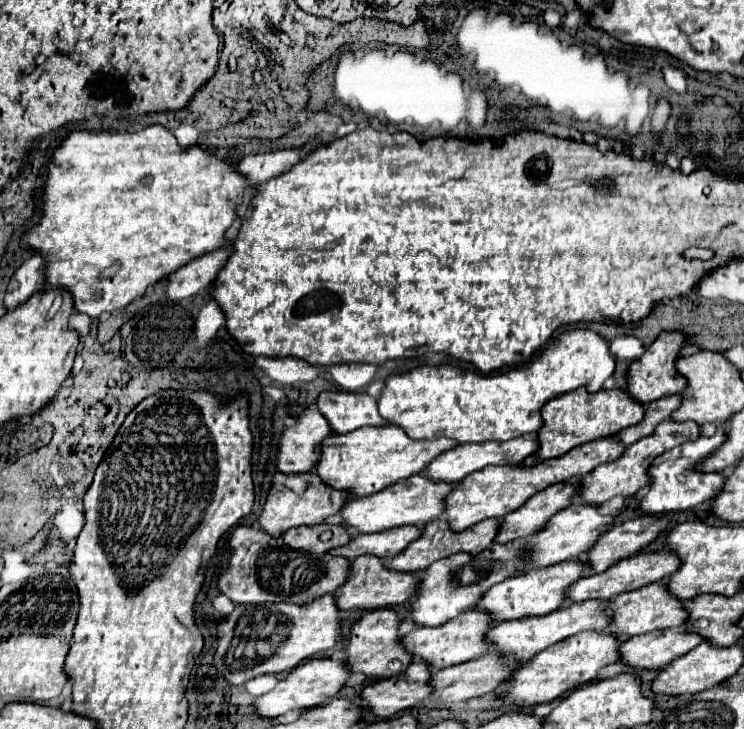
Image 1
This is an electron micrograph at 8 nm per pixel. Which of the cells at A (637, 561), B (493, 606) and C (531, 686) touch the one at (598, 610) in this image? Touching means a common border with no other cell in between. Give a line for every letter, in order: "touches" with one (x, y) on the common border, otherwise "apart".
A: touches (590, 599)
B: touches (526, 616)
C: touches (564, 639)

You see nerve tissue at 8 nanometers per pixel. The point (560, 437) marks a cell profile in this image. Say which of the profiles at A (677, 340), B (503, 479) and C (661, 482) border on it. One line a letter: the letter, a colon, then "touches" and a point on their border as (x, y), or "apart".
A: touches (634, 397)
B: touches (578, 445)
C: apart

